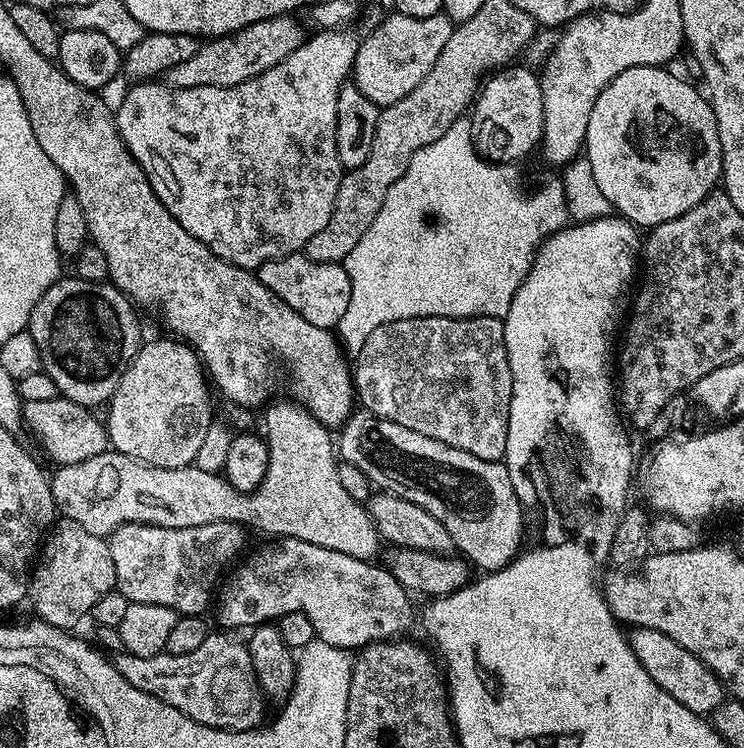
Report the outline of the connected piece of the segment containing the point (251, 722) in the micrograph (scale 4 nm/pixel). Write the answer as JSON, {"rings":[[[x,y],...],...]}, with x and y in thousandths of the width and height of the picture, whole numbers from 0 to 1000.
{"rings":[[[301,842],[281,844],[277,858],[255,874],[230,877],[216,872],[214,877],[185,880],[164,870],[155,873],[153,886],[159,901],[192,926],[204,928],[263,965],[290,975],[328,979],[348,972],[353,964],[358,937],[351,928],[341,890],[336,885],[332,860],[316,856],[316,849]]]}

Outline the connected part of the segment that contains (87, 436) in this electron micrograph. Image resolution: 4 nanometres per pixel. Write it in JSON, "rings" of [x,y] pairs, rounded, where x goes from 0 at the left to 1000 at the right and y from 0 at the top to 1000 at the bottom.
{"rings":[[[87,529],[62,532],[56,537],[31,536],[30,561],[43,576],[43,583],[54,588],[59,604],[71,615],[71,622],[116,618],[116,612],[126,612],[126,607],[147,603],[145,574],[141,563],[129,557],[130,552],[105,537],[94,537]]]}

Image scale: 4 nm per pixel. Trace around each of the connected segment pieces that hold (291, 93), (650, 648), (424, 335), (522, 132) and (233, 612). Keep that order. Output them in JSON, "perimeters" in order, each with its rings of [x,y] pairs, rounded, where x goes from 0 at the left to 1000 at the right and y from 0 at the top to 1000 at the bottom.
{"perimeters":[[[[473,40],[426,41],[423,44],[426,48],[415,47],[409,57],[401,61],[401,67],[395,67],[395,72],[374,83],[374,88],[363,88],[363,94],[331,110],[320,110],[320,115],[227,118],[220,110],[183,110],[163,131],[161,140],[155,140],[153,154],[161,182],[169,190],[175,206],[199,234],[199,242],[210,263],[220,271],[223,281],[228,281],[228,286],[245,302],[245,307],[266,318],[266,324],[276,326],[293,345],[321,358],[343,361],[364,348],[402,338],[411,329],[411,324],[417,324],[417,318],[422,318],[422,313],[427,313],[427,307],[434,307],[438,297],[444,297],[444,286],[449,281],[449,265],[454,259],[460,234],[452,194],[454,126],[460,114],[472,103],[473,84],[481,72],[481,61],[487,52],[485,44],[468,41]]],[[[849,840],[843,846],[847,869],[852,869],[852,880],[863,885],[868,901],[906,933],[906,939],[917,939],[922,949],[956,955],[976,934],[976,921],[972,912],[927,869],[911,864],[906,853],[895,853],[895,848],[884,848],[884,842],[872,840]]],[[[574,422],[573,425],[540,425],[535,430],[519,430],[487,457],[487,468],[476,476],[476,524],[491,547],[512,556],[516,561],[535,564],[535,570],[547,570],[551,575],[562,575],[562,580],[573,580],[573,586],[583,586],[589,591],[599,591],[599,596],[610,596],[610,602],[626,602],[626,607],[637,607],[637,612],[676,616],[680,607],[680,580],[685,564],[685,527],[688,525],[688,501],[685,484],[680,473],[676,426],[664,422],[633,422],[632,425],[599,425],[598,422]]],[[[677,88],[649,108],[632,150],[634,194],[659,219],[694,219],[719,198],[722,202],[731,186],[726,102],[710,91],[688,90]]],[[[388,717],[371,719],[360,726],[366,727],[352,729],[335,749],[324,747],[321,753],[316,755],[316,759],[319,758],[317,766],[315,766],[306,777],[304,777],[305,774],[300,777],[298,785],[293,791],[293,801],[288,807],[288,818],[290,813],[290,824],[296,828],[294,838],[297,841],[317,842],[312,840],[328,840],[327,842],[333,842],[345,834],[375,830],[376,825],[384,822],[387,818],[405,818],[421,833],[423,854],[431,856],[433,858],[444,858],[444,864],[454,864],[456,866],[469,869],[483,869],[493,864],[493,861],[507,861],[509,856],[531,856],[542,852],[544,846],[547,846],[543,844],[554,834],[554,807],[548,803],[552,802],[551,794],[530,773],[530,767],[522,765],[520,758],[511,755],[509,759],[509,753],[470,746],[470,741],[454,741],[454,735],[438,735],[433,730],[422,730],[422,725],[406,725],[401,719],[390,719]]]]}

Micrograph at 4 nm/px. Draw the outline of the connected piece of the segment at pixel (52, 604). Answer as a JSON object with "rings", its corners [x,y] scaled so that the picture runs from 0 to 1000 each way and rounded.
{"rings":[[[77,694],[63,713],[56,737],[40,766],[38,797],[48,817],[44,820],[67,837],[97,842],[112,824],[122,820],[132,799],[152,790],[155,783],[153,746],[148,746],[144,721],[121,714],[121,709],[110,709],[105,698]]]}

